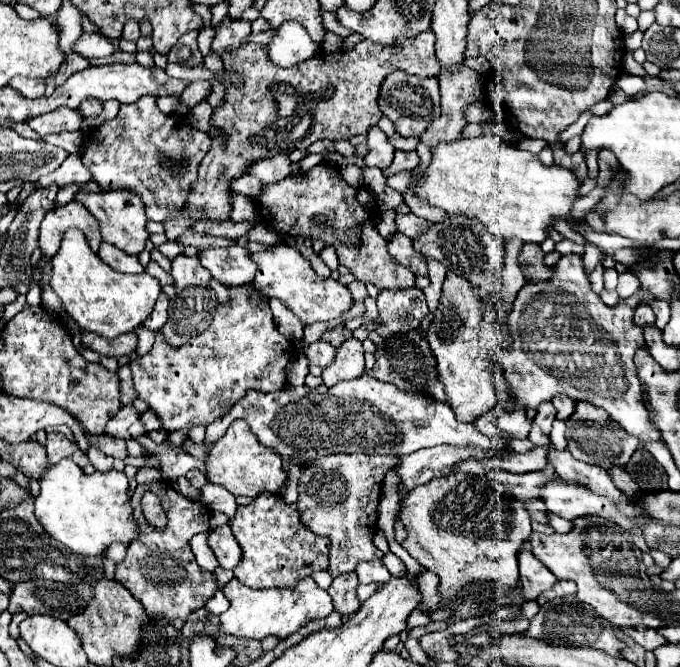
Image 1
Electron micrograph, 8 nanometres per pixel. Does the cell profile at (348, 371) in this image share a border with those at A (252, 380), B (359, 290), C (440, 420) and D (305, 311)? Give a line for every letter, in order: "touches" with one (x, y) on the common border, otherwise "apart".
A: apart
B: apart
C: touches (343, 380)
D: apart

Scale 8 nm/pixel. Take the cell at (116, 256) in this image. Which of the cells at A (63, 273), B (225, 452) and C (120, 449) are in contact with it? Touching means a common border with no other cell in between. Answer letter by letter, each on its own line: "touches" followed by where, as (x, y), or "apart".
A: touches (114, 268)
B: apart
C: apart

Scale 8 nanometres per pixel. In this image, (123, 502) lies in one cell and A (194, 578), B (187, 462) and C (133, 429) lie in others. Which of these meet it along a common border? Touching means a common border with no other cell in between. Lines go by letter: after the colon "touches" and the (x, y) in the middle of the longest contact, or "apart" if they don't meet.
A: touches (136, 520)
B: apart
C: apart

